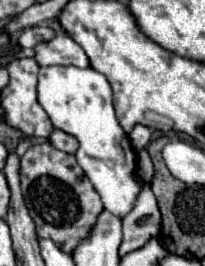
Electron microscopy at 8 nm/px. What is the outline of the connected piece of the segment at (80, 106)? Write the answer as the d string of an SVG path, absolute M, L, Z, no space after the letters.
M41 67L37 91L39 103L51 117L53 125L79 139L79 149L75 155L77 163L99 193L103 207L123 219L133 209L133 203L141 191L141 181L137 179L131 141L115 117L113 93L107 77L91 67Z

